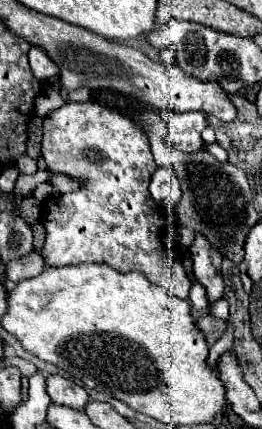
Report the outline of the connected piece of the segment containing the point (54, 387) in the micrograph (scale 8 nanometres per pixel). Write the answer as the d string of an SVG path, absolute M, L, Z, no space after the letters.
M50 375L46 385L48 385L48 395L54 405L66 405L70 409L82 411L90 399L82 387L78 387L74 381L64 379L60 375Z

